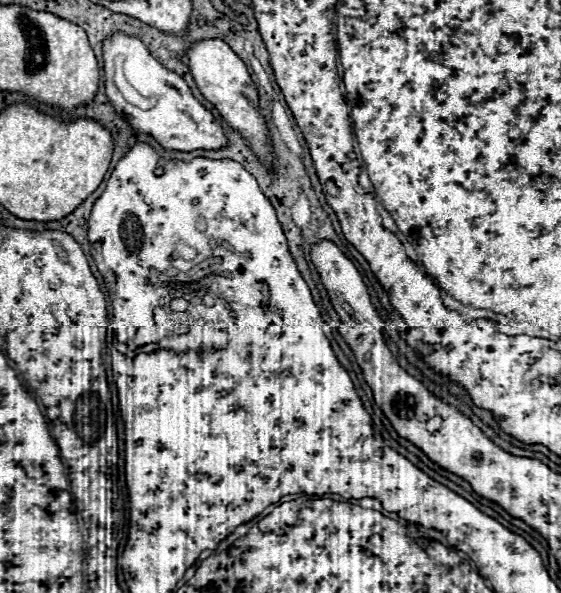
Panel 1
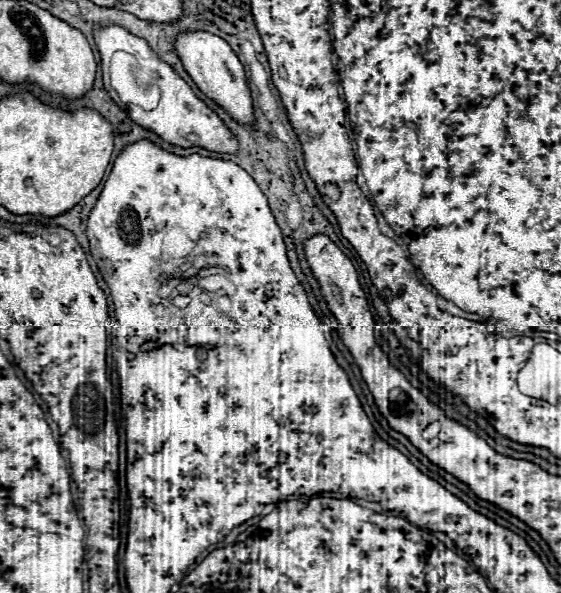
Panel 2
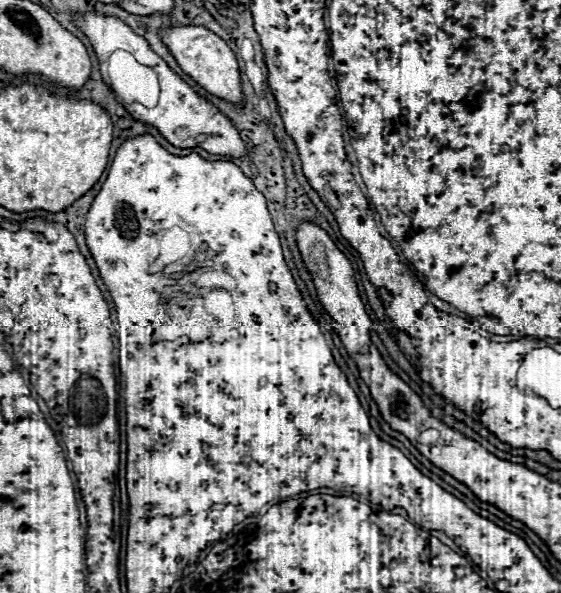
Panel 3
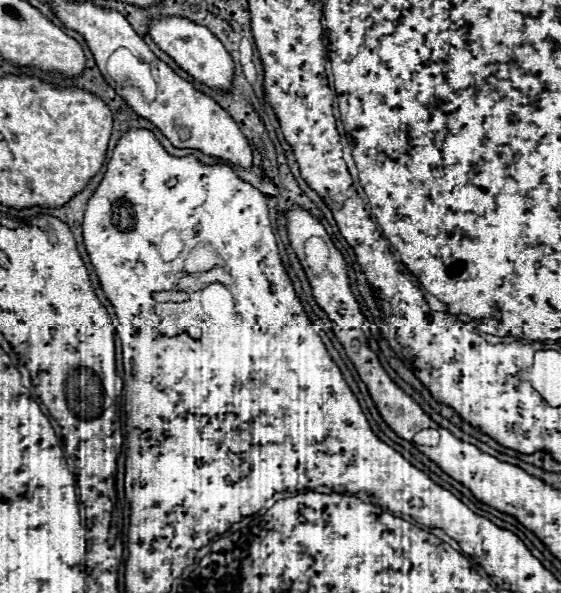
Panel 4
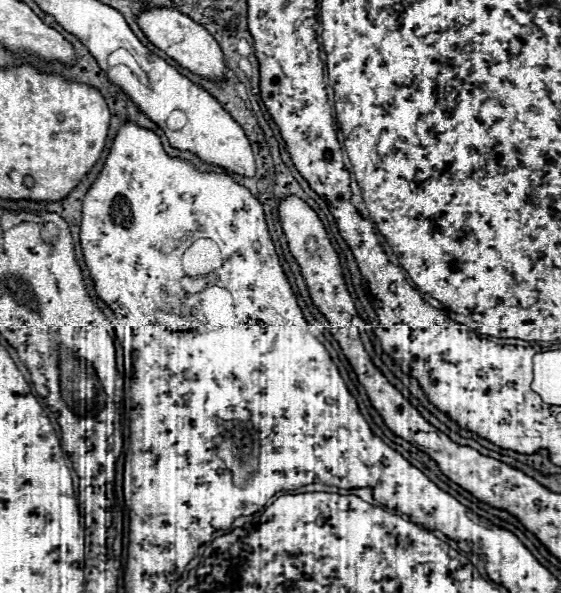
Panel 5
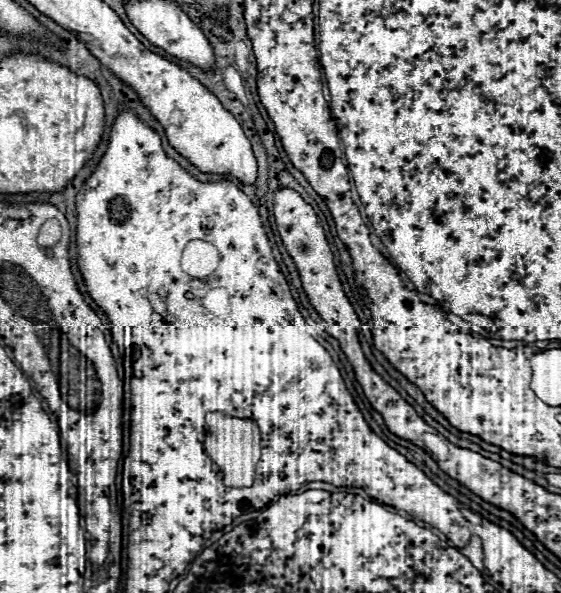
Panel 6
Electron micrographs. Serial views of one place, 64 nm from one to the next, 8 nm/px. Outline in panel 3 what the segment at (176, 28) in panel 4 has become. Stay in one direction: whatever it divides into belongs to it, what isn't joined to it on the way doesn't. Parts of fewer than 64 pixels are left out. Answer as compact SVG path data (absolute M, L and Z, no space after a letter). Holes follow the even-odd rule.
M172 26L162 32L162 42L170 48L180 68L188 76L192 76L198 82L198 86L202 86L206 92L210 92L212 96L218 96L224 102L236 104L236 106L244 102L238 60L234 52L230 50L230 46L220 36L216 36L214 32L202 26Z

